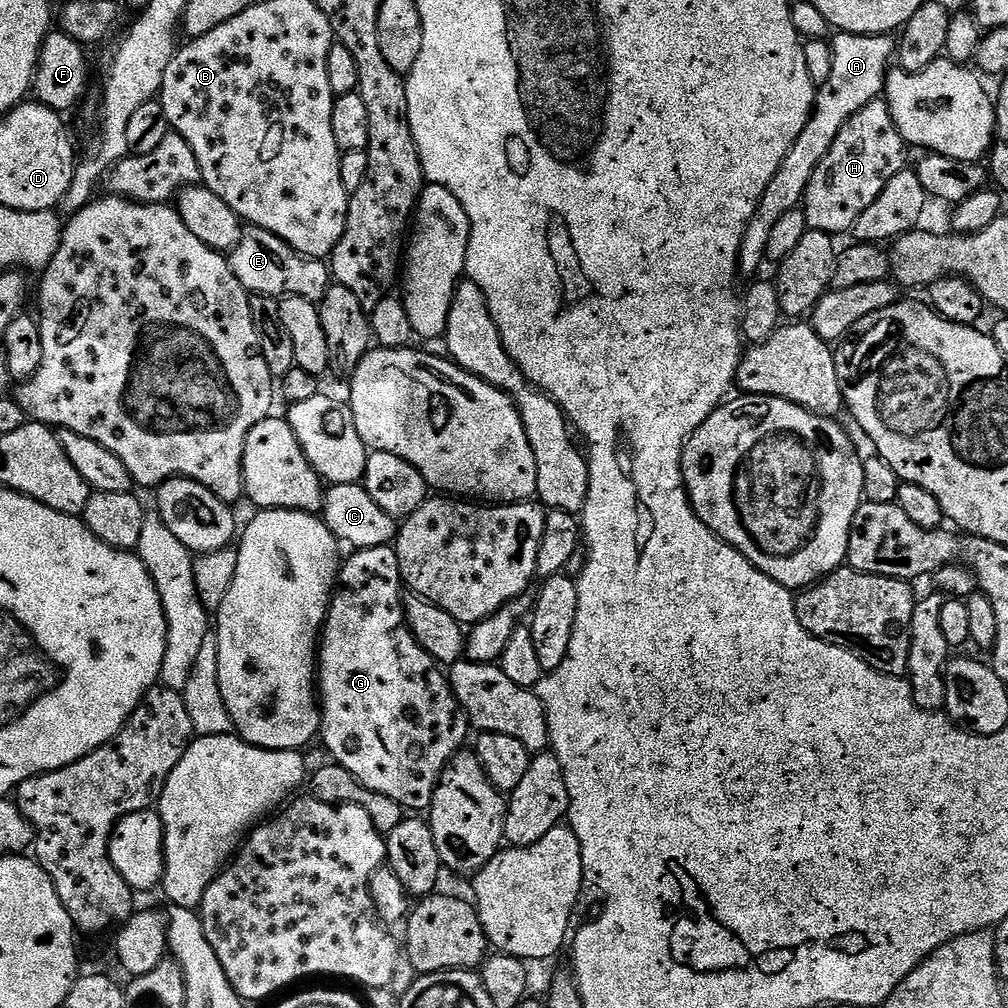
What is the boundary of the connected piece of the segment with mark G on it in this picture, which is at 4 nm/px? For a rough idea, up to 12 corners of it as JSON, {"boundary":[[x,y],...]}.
{"boundary":[[395,547],[340,566],[319,739],[431,809],[468,715],[414,638]]}

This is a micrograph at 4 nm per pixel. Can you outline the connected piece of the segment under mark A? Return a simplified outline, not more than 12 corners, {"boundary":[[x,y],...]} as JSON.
{"boundary":[[888,34],[831,37],[830,78],[746,226],[736,267],[756,278],[770,233],[803,205],[838,130],[885,91]]}

